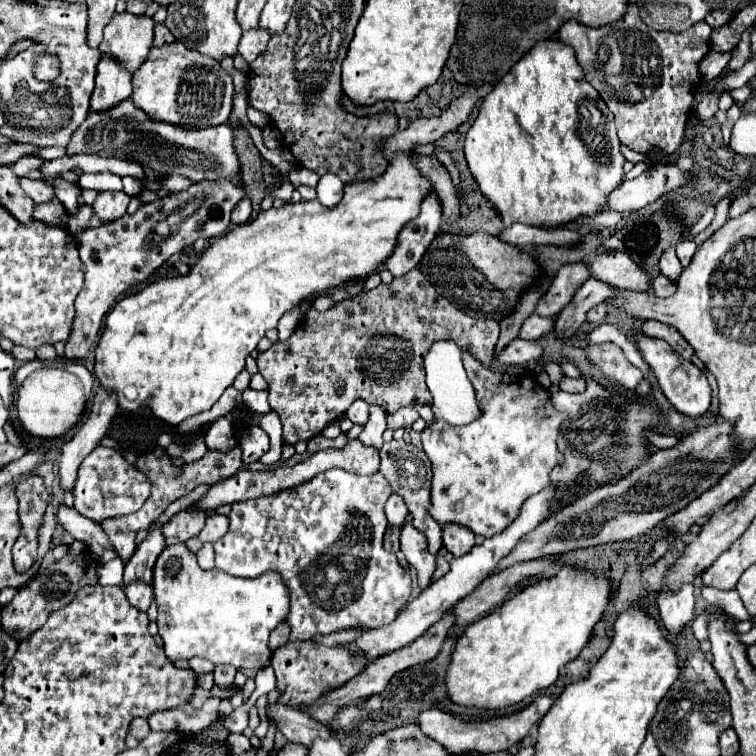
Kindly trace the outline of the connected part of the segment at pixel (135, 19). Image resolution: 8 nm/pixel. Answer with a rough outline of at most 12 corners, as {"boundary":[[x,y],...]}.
{"boundary":[[117,12],[99,50],[135,72],[153,46],[151,16]]}

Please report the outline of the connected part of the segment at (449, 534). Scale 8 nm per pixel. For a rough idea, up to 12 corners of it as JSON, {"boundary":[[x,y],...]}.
{"boundary":[[445,524],[443,544],[453,556],[467,554],[475,534],[467,526]]}

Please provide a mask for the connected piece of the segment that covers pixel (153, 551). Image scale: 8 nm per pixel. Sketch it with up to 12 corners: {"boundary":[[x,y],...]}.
{"boundary":[[153,524],[133,558],[125,582],[149,584],[155,558],[165,546],[163,526]]}

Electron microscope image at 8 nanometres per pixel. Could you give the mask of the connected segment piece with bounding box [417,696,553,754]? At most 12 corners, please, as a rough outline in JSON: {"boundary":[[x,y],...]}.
{"boundary":[[551,696],[491,720],[431,706],[417,726],[451,754],[507,750],[547,714]]}

